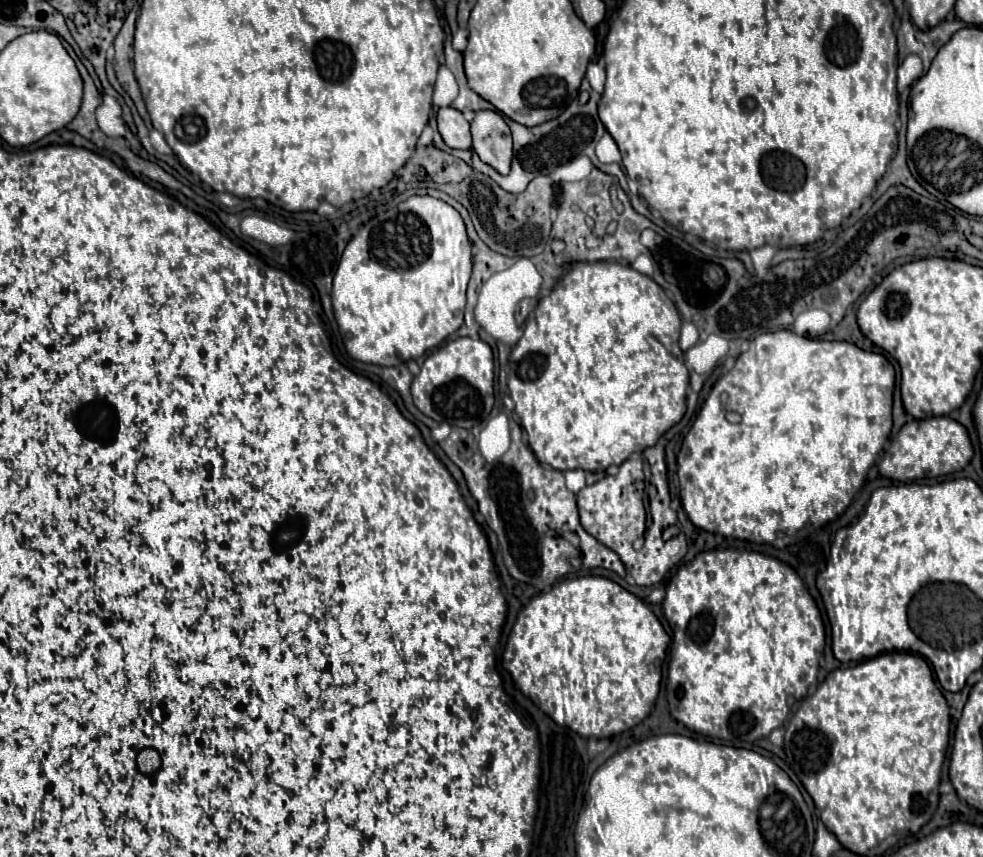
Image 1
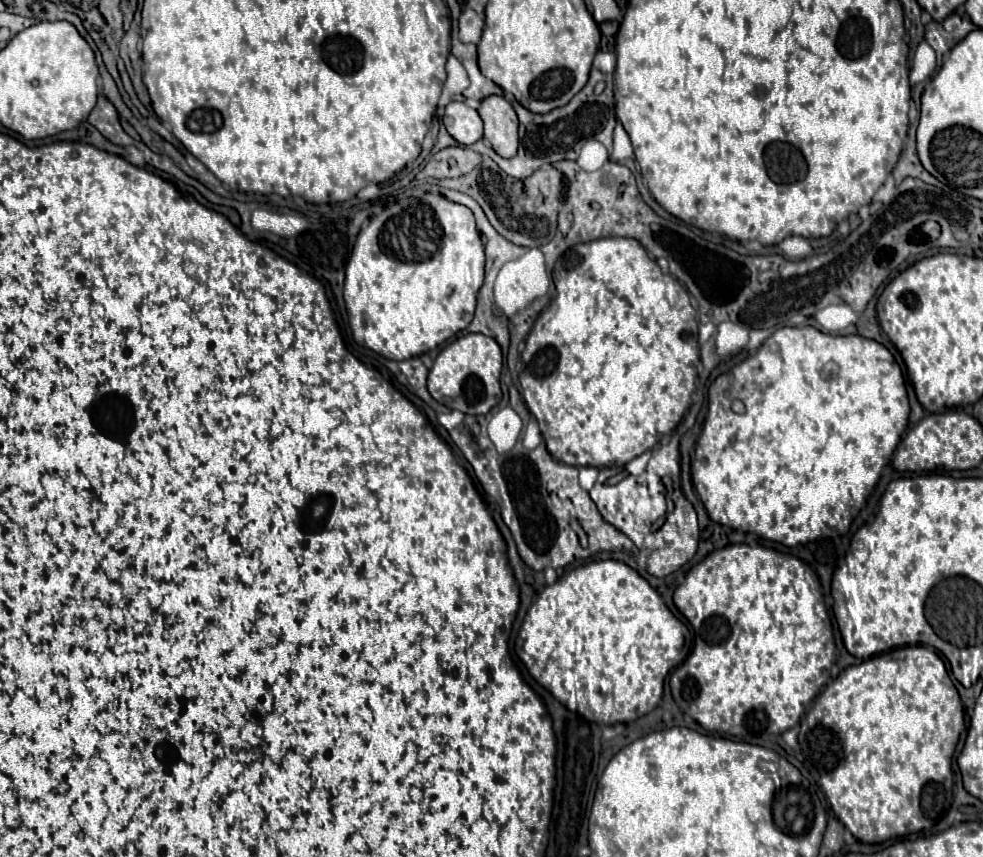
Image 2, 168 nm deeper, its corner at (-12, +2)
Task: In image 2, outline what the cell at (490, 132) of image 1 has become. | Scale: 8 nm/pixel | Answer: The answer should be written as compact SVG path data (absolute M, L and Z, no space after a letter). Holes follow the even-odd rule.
M489 95L479 105L479 115L485 123L485 139L505 159L517 153L517 115L509 101L501 95Z

